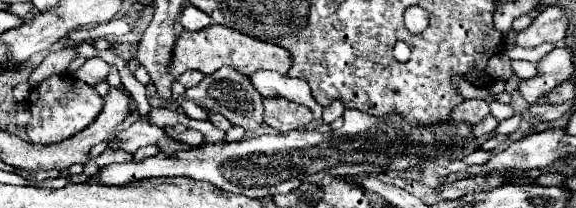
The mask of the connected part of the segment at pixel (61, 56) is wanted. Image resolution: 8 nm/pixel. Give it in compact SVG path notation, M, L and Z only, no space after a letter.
M61 49L61 51L55 51L55 53L49 53L29 75L29 83L31 85L39 85L43 83L47 77L51 75L63 75L67 71L67 65L69 61L73 59L75 55L69 51L69 49Z

